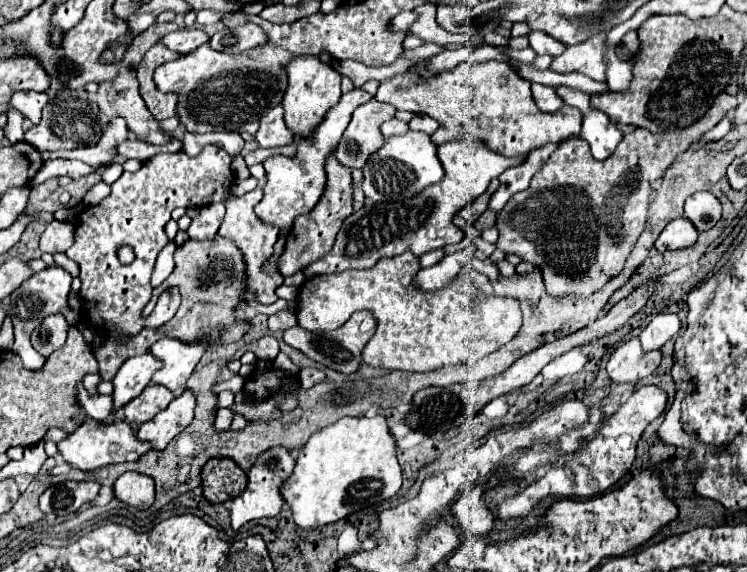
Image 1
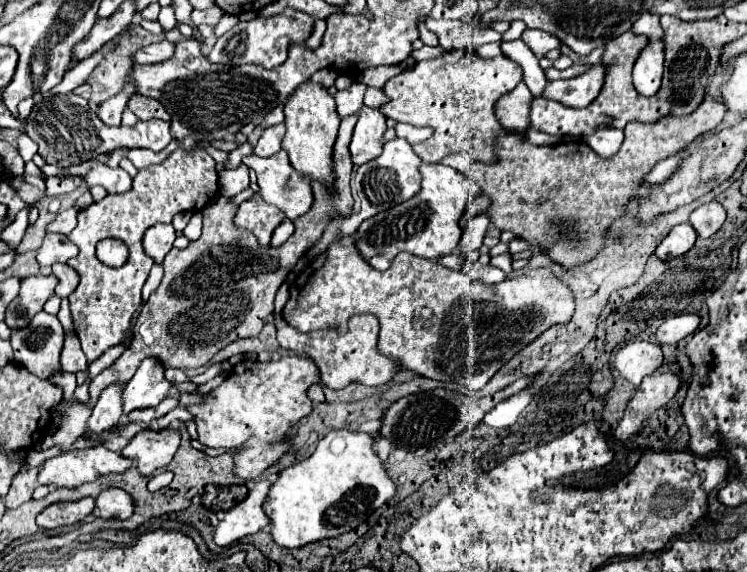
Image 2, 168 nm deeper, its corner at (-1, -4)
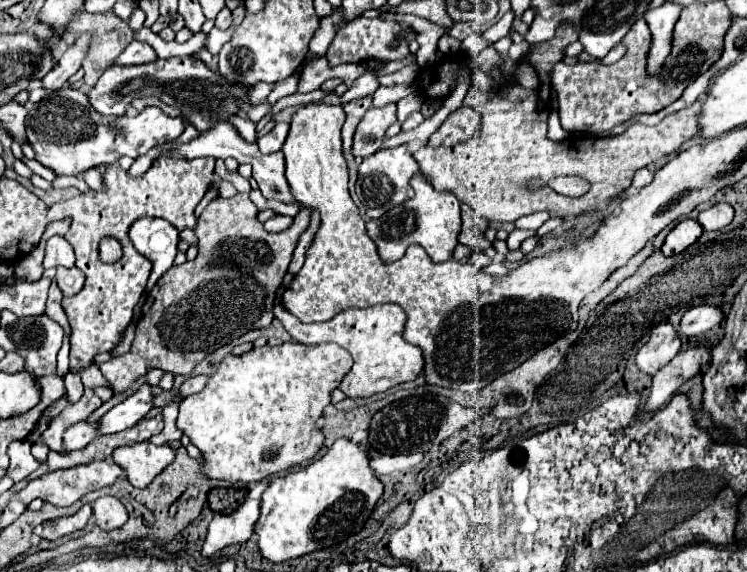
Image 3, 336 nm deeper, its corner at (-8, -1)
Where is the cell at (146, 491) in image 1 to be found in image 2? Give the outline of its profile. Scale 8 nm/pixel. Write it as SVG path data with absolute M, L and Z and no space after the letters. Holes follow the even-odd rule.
M109 488L109 490L103 490L95 498L95 508L99 510L99 516L103 520L109 520L109 518L125 520L125 518L129 518L133 514L135 506L133 506L129 494L125 494L119 488Z

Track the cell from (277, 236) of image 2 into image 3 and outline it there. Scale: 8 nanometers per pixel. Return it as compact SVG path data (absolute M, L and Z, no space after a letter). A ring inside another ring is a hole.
M276 215L276 217L272 217L272 219L268 219L268 221L264 223L264 229L270 231L270 233L280 233L280 231L286 231L292 221L294 221L294 219L288 217L288 215Z

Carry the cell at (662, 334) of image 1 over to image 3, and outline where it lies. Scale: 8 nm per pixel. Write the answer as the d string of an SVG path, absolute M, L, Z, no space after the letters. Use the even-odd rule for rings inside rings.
M698 305L698 307L692 307L690 311L684 313L684 317L678 325L678 331L684 337L696 337L696 335L706 333L708 329L716 327L722 321L722 317L724 317L724 313L720 307Z

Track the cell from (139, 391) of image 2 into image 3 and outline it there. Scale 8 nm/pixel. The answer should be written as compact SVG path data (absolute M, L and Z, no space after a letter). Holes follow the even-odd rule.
M150 383L140 385L140 389L124 399L122 403L114 405L102 419L100 419L100 433L102 435L112 435L118 431L124 431L138 423L146 413L152 409L154 403L154 391Z

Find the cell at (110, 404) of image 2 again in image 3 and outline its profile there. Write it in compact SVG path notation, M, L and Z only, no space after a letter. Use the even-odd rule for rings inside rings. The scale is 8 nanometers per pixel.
M80 421L64 433L64 451L74 451L86 447L92 439L98 437L98 421Z

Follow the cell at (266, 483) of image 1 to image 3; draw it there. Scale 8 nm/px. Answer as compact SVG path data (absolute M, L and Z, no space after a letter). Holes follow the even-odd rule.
M246 499L234 513L214 513L204 539L202 555L214 555L228 545L244 543L254 535L254 523L260 515L260 499Z

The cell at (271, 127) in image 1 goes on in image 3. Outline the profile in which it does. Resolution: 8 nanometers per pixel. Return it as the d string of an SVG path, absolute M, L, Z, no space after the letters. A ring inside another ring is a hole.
M276 123L270 133L266 133L262 139L258 139L258 149L262 153L274 153L280 151L288 135L288 123Z

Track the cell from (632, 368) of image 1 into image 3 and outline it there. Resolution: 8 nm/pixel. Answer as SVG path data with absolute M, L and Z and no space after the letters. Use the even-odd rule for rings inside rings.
M662 323L654 327L650 339L636 355L638 369L644 371L646 375L654 375L660 367L664 367L670 359L676 357L676 353L680 351L680 345L682 345L680 335L672 325Z

